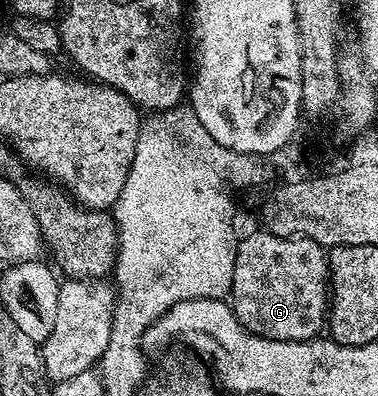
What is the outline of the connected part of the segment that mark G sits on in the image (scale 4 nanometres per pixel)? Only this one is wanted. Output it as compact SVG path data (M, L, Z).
M267 230L242 235L237 241L231 307L241 323L252 336L271 340L303 342L315 340L322 335L327 324L327 309L331 303L329 283L329 257L319 242L306 236L276 236Z

